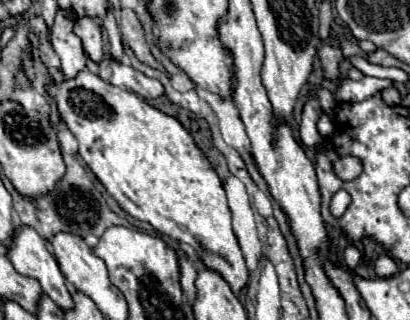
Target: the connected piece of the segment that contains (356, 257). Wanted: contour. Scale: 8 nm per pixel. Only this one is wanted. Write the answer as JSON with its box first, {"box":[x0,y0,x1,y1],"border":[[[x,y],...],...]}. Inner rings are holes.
{"box":[343,243,362,271],"border":[[[349,243],[345,248],[343,251],[343,256],[345,264],[347,264],[347,268],[349,268],[350,271],[353,271],[353,268],[355,268],[355,266],[362,259],[362,254],[357,249],[357,246],[352,243]]]}

